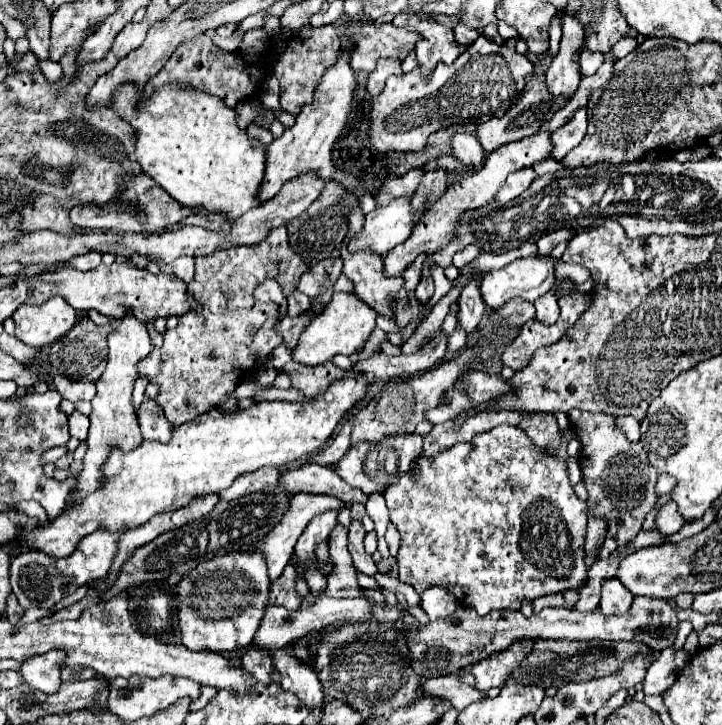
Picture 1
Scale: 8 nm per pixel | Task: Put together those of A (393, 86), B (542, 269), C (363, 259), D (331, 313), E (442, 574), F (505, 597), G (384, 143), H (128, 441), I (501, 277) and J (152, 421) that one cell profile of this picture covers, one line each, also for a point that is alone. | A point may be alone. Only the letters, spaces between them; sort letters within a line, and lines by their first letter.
A G
B I
C
D
E F
H
J

